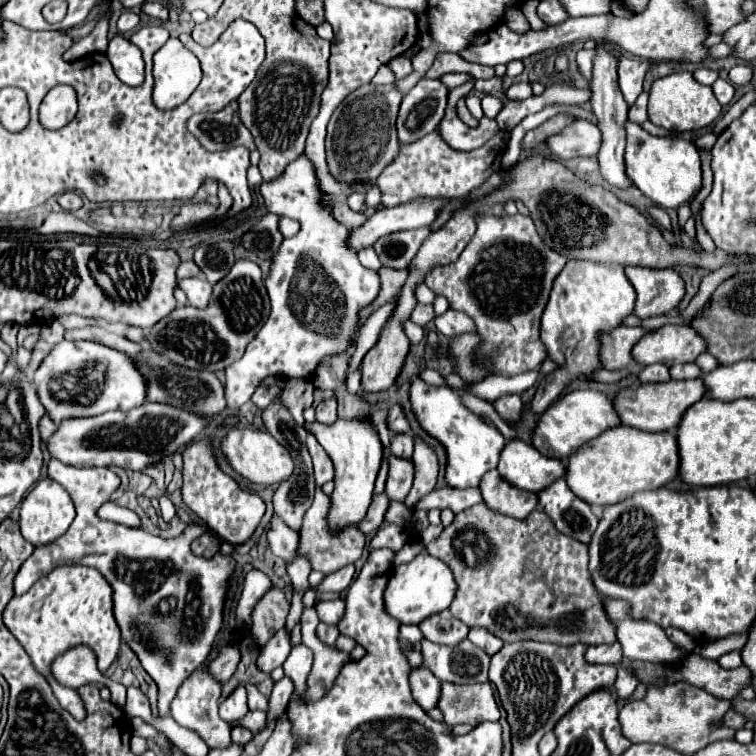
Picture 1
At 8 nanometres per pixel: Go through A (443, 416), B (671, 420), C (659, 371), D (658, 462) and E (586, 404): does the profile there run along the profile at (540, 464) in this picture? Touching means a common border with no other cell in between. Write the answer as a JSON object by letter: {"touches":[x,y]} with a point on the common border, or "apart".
{"A":{"touches":[500,454]},"B":"apart","C":"apart","D":{"touches":[565,469]},"E":{"touches":[547,456]}}

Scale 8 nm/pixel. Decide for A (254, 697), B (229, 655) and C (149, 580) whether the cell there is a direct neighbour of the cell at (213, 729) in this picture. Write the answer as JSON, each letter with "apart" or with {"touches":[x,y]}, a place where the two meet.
{"A":"apart","B":{"touches":[209,675]},"C":{"touches":[182,682]}}

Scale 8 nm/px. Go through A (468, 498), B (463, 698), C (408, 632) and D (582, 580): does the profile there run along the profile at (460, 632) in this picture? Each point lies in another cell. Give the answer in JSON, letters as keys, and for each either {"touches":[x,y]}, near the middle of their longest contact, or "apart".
{"A":"apart","B":"apart","C":{"touches":[420,631]},"D":{"touches":[458,618]}}

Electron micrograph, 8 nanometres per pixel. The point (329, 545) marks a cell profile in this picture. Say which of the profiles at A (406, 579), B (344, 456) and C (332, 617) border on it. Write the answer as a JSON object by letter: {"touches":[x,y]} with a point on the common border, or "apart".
{"A":"apart","B":{"touches":[327,521]},"C":"apart"}

